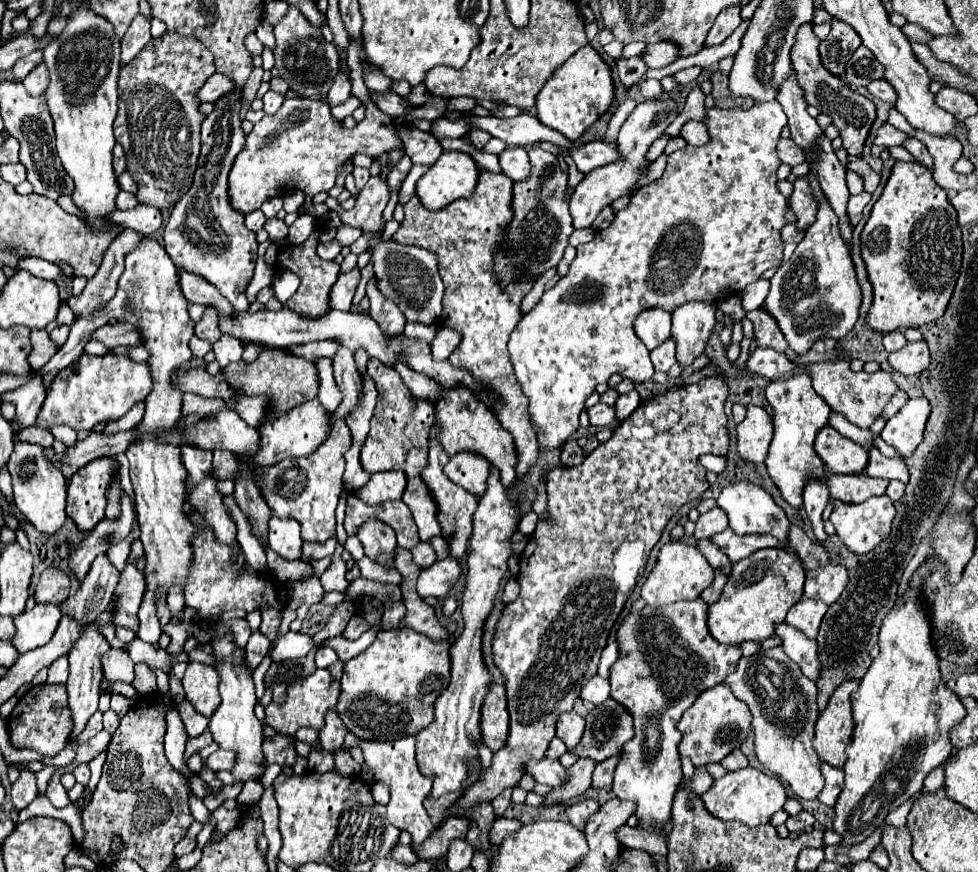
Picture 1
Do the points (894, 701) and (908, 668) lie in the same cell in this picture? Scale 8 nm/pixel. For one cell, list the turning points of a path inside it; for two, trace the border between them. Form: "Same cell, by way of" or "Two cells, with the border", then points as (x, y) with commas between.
Same cell, by way of (899, 684)

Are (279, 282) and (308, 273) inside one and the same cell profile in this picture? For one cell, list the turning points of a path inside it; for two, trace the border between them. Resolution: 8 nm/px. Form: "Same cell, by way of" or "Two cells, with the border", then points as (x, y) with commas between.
Two cells, with the border (277, 272), (283, 269), (290, 269), (300, 279), (297, 292), (284, 304)

